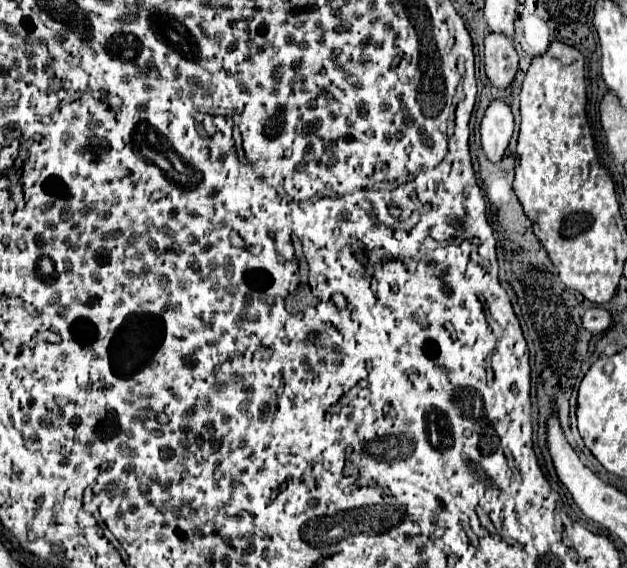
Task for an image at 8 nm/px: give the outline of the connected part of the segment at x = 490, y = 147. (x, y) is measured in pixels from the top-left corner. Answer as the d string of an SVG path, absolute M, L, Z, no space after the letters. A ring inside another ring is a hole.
M501 99L493 101L481 121L481 145L491 163L499 163L513 135L513 113Z

